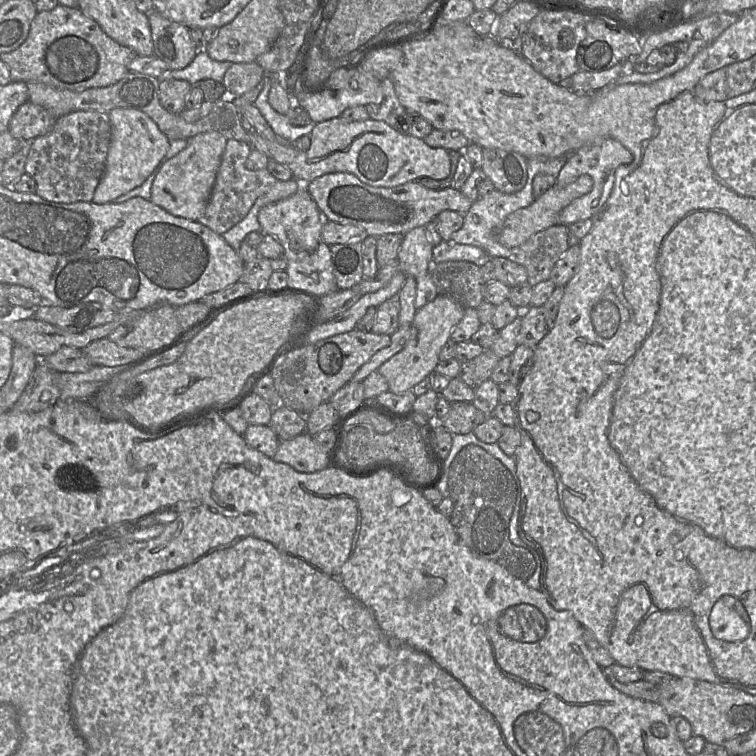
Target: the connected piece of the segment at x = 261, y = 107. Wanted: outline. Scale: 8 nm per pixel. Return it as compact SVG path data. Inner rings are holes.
M264 70L264 86L255 100L254 105L277 135L290 142L294 142L301 136L310 135L317 123L310 122L305 126L294 126L290 123L286 115L278 113L269 104L268 96L271 88L271 76L281 75L282 73L266 73Z

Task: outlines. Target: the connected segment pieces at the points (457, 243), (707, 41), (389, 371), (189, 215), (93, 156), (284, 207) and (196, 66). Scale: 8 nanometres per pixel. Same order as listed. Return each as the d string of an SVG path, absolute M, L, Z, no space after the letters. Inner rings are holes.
M568 155L559 158L529 158L527 159L527 174L528 179L526 185L520 191L513 194L505 194L496 189L488 195L478 198L474 201L470 209L464 214L463 226L454 232L449 242L443 242L433 247L433 264L448 262L448 261L467 261L482 266L491 258L507 258L511 251L498 242L498 229L502 226L507 216L514 211L528 207L533 203L534 197L532 184L535 174L556 175L565 165Z
M714 13L690 18L681 24L663 31L651 34L642 39L642 51L635 57L634 64L646 61L654 49L664 45L685 41L691 47L691 58L700 50L710 45L721 33L739 19L740 14Z
M439 294L434 300L416 310L411 324L411 336L404 348L390 357L377 370L386 379L389 391L401 394L411 390L424 378L435 373L439 353L451 339L451 333L465 314L465 308L447 295Z
M216 131L188 139L186 148L161 167L152 185L150 200L174 216L191 221L201 218L206 211L227 140Z
M75 111L56 120L53 128L27 144L25 173L36 182L35 193L56 203L90 202L106 167L111 144L109 113Z
M302 187L294 195L262 207L258 221L261 231L274 236L284 249L288 287L316 298L339 290L332 272L330 247L321 237L324 218L306 188Z
M200 49L193 61L185 68L179 70L166 70L161 79L177 79L188 81L192 86L204 79L221 82L228 68L232 65L229 61L216 61L209 57L205 49Z

